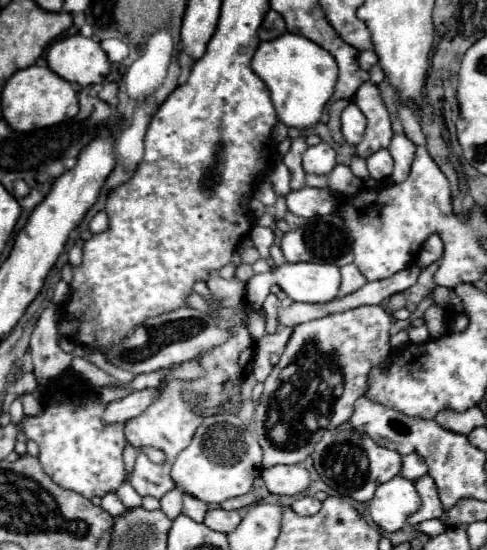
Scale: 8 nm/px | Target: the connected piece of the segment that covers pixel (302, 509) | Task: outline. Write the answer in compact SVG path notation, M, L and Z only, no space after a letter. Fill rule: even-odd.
M303 496L303 498L295 500L291 504L291 508L301 516L311 516L311 514L317 514L321 510L321 502L317 498L313 498L313 496Z

